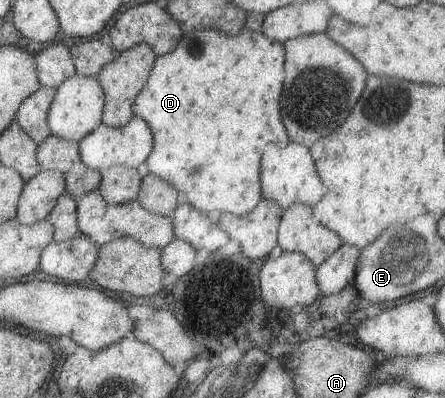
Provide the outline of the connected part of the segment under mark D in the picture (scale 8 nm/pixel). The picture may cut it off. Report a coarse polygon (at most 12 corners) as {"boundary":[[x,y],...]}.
{"boundary":[[185,31],[134,115],[149,173],[248,214],[281,124],[282,44]]}

